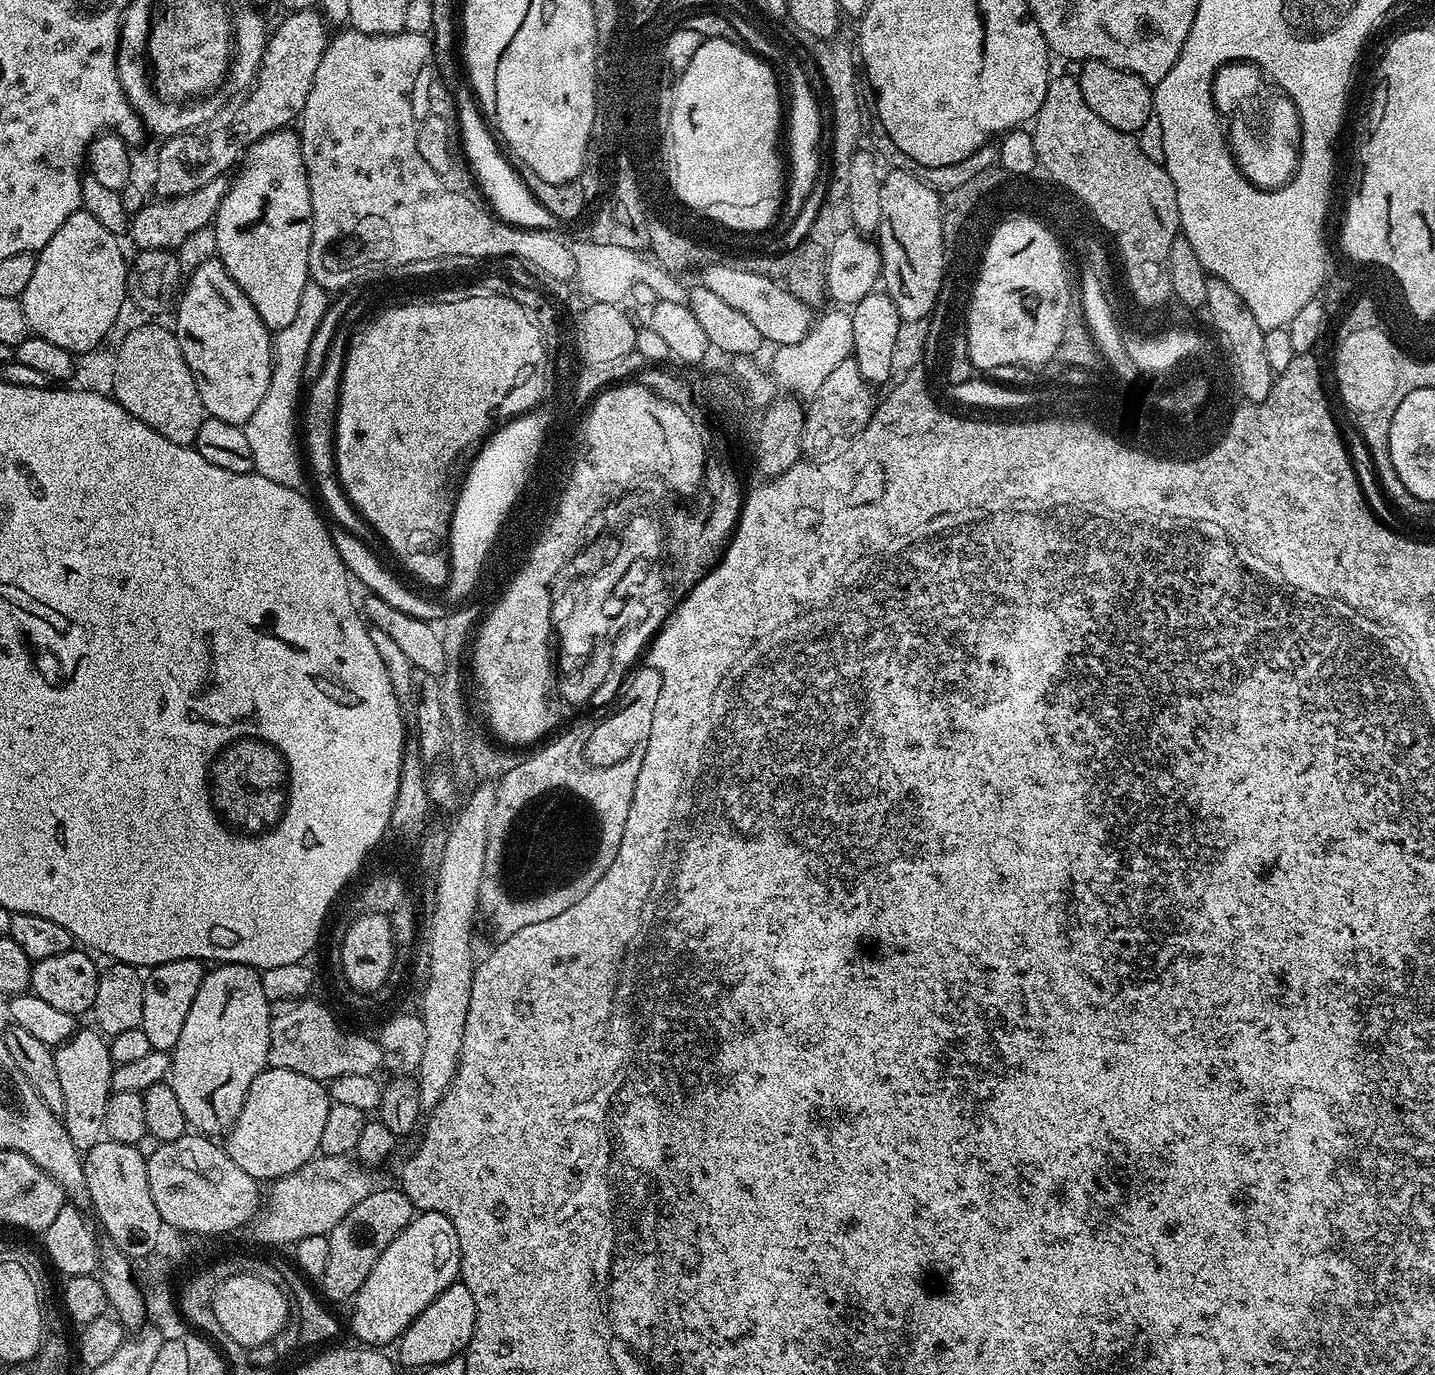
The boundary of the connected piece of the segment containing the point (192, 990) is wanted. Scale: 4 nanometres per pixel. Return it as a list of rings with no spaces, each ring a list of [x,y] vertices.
[[[175,960],[158,964],[147,973],[142,994],[142,1022],[139,1027],[146,1034],[153,1052],[171,1053],[176,1047],[178,1034],[182,1034],[182,1022],[186,1022],[190,1002],[194,1002],[194,994],[198,994],[198,986],[205,971],[205,965],[201,961]]]

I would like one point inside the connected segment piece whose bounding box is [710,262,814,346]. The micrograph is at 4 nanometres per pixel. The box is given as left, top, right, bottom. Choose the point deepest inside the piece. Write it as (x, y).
(779, 316)

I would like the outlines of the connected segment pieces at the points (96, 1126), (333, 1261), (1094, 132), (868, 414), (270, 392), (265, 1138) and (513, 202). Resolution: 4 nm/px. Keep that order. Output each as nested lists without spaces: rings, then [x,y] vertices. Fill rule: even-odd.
[[[81,1027],[65,1044],[55,1049],[58,1066],[58,1082],[62,1086],[62,1099],[66,1101],[63,1121],[70,1142],[81,1154],[90,1151],[100,1140],[105,1139],[106,1102],[112,1095],[112,1055],[108,1040],[95,1027]]]
[[[377,1187],[358,1206],[334,1226],[334,1230],[328,1233],[327,1238],[330,1242],[330,1255],[326,1262],[324,1275],[319,1277],[318,1284],[324,1287],[322,1296],[325,1301],[332,1300],[351,1301],[356,1292],[366,1282],[370,1270],[374,1270],[374,1262],[382,1258],[386,1246],[406,1230],[414,1215],[414,1209],[410,1198],[399,1187],[380,1188]]]
[[[1067,74],[1057,80],[1049,79],[1046,98],[1034,117],[1030,133],[1034,146],[1039,148],[1036,156],[1044,156],[1046,162],[1055,166],[1064,184],[1072,187],[1073,191],[1078,192],[1095,208],[1100,220],[1120,237],[1120,247],[1138,244],[1166,246],[1171,245],[1174,238],[1181,235],[1176,187],[1168,176],[1167,168],[1142,154],[1142,146],[1138,146],[1133,133],[1114,130],[1114,126],[1102,122],[1102,118],[1098,118],[1098,114],[1094,114],[1090,106],[1086,106],[1080,81],[1075,75]]]
[[[849,358],[830,370],[830,378],[822,382],[815,396],[807,401],[804,414],[804,433],[810,450],[828,440],[828,434],[842,434],[852,438],[859,434],[874,415],[874,399],[872,400],[873,385],[862,378],[855,359]]]
[[[310,282],[306,290],[302,290],[294,319],[286,326],[275,329],[272,336],[272,373],[270,386],[266,386],[266,398],[258,402],[258,410],[254,410],[242,426],[246,439],[250,441],[250,451],[254,453],[255,472],[270,478],[270,482],[278,482],[278,486],[305,487],[306,464],[298,439],[298,413],[302,408],[302,389],[305,387],[306,354],[310,354],[310,342],[314,342],[314,334],[329,303],[329,289]]]
[[[269,1067],[260,1072],[258,1078],[254,1078],[238,1118],[226,1133],[227,1154],[238,1166],[242,1166],[242,1170],[246,1170],[246,1174],[250,1174],[258,1182],[271,1182],[282,1178],[298,1170],[320,1152],[322,1130],[326,1127],[329,1107],[328,1090],[321,1081],[306,1078],[306,1074],[298,1074],[294,1070]]]
[[[464,85],[459,89],[456,88],[454,95],[463,156],[467,160],[468,167],[476,179],[476,185],[483,193],[493,215],[512,227],[531,228],[542,232],[557,229],[560,224],[559,220],[537,202],[537,199],[525,188],[522,178],[513,170],[511,161],[502,151],[501,145],[482,113],[472,90]]]

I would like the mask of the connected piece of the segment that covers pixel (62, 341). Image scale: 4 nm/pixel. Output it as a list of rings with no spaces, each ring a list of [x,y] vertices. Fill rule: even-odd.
[[[86,211],[70,214],[62,226],[58,226],[58,234],[46,242],[46,246],[35,253],[36,265],[34,275],[20,295],[22,310],[26,310],[26,322],[35,335],[46,338],[46,342],[55,342],[62,350],[70,350],[74,354],[86,352],[105,343],[105,336],[114,325],[118,308],[126,298],[129,261],[124,261],[124,252],[120,249],[117,233],[106,230],[93,216]]]

